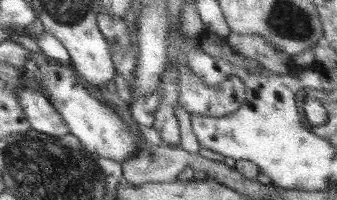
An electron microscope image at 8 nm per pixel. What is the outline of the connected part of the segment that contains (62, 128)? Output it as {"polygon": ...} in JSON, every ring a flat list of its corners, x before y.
{"polygon":[[24,86,19,89,18,98,27,113,27,119,31,123,32,129,56,136,70,134,66,121,62,119,60,113,56,112,44,95]]}

